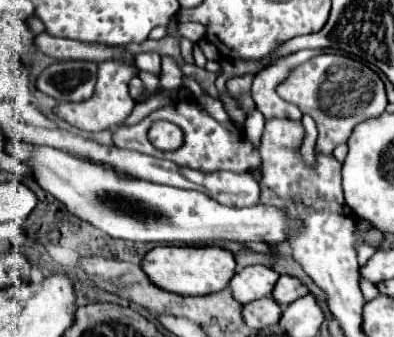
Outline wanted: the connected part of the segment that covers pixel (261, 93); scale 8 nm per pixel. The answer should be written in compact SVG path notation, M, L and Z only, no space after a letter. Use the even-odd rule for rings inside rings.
M299 50L297 54L281 58L279 62L275 62L273 66L269 66L267 70L263 70L255 76L255 80L253 80L253 100L255 100L255 106L263 112L265 118L301 120L301 110L295 104L281 100L277 96L275 88L277 88L279 82L283 82L283 78L289 76L289 72L297 64L303 64L309 58L313 58L313 56L322 52L322 50Z

